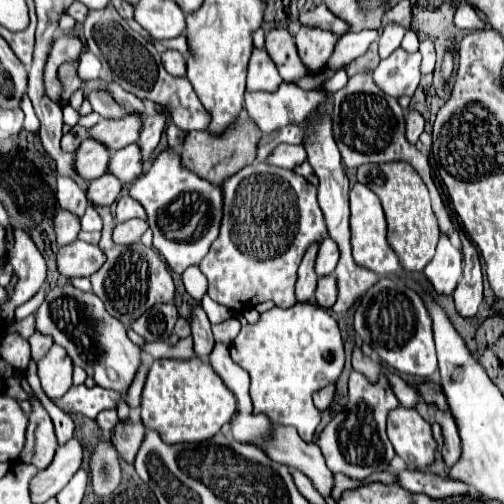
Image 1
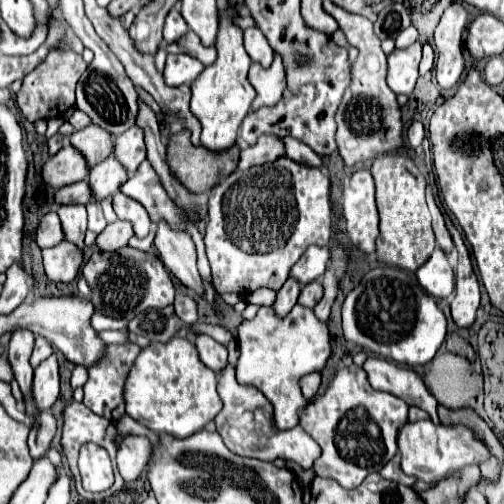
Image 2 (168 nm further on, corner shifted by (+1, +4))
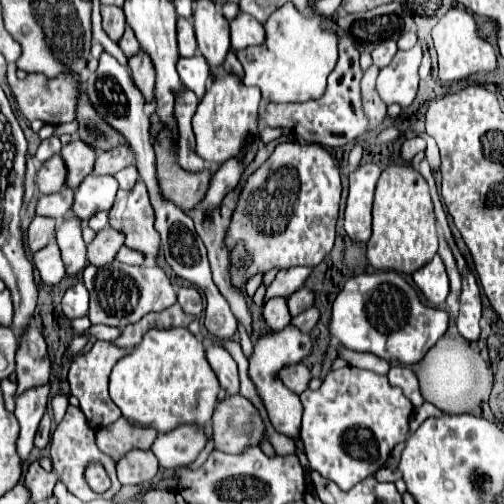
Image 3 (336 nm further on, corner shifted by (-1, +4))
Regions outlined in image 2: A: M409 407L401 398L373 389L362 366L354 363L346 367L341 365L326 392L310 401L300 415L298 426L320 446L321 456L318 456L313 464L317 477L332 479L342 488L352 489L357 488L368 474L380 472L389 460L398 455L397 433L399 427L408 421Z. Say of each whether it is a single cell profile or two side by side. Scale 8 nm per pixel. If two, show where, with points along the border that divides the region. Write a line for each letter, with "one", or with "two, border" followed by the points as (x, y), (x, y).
A: one

